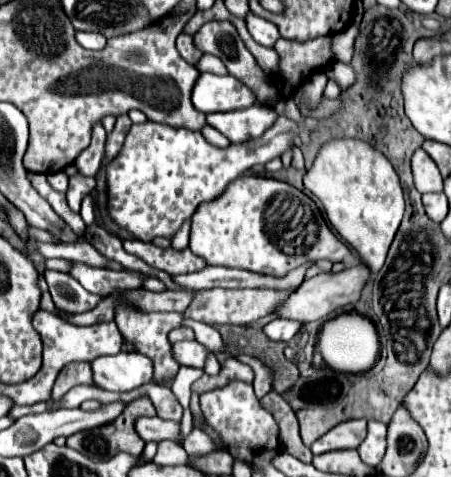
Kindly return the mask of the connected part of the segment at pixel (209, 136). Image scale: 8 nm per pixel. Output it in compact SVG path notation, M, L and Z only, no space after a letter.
M205 125L205 127L201 129L201 133L203 133L203 137L205 137L211 145L215 145L215 147L229 147L229 143L231 143L223 133L217 133L211 125Z

